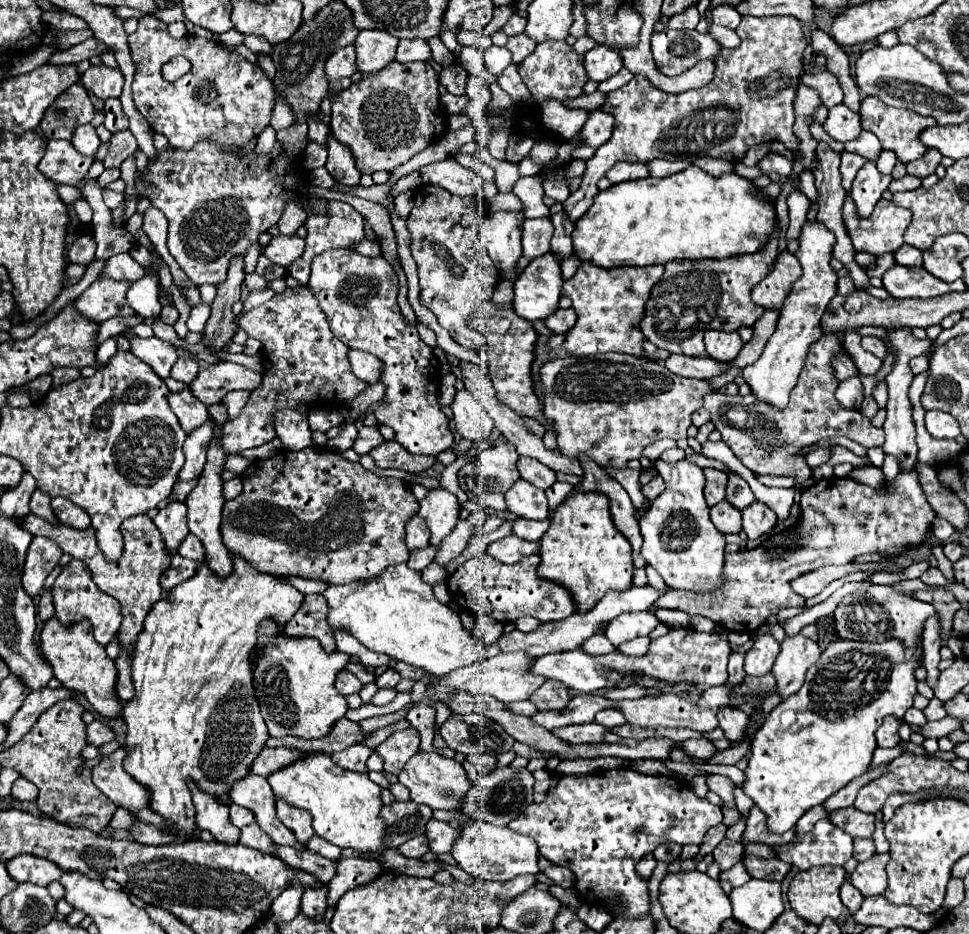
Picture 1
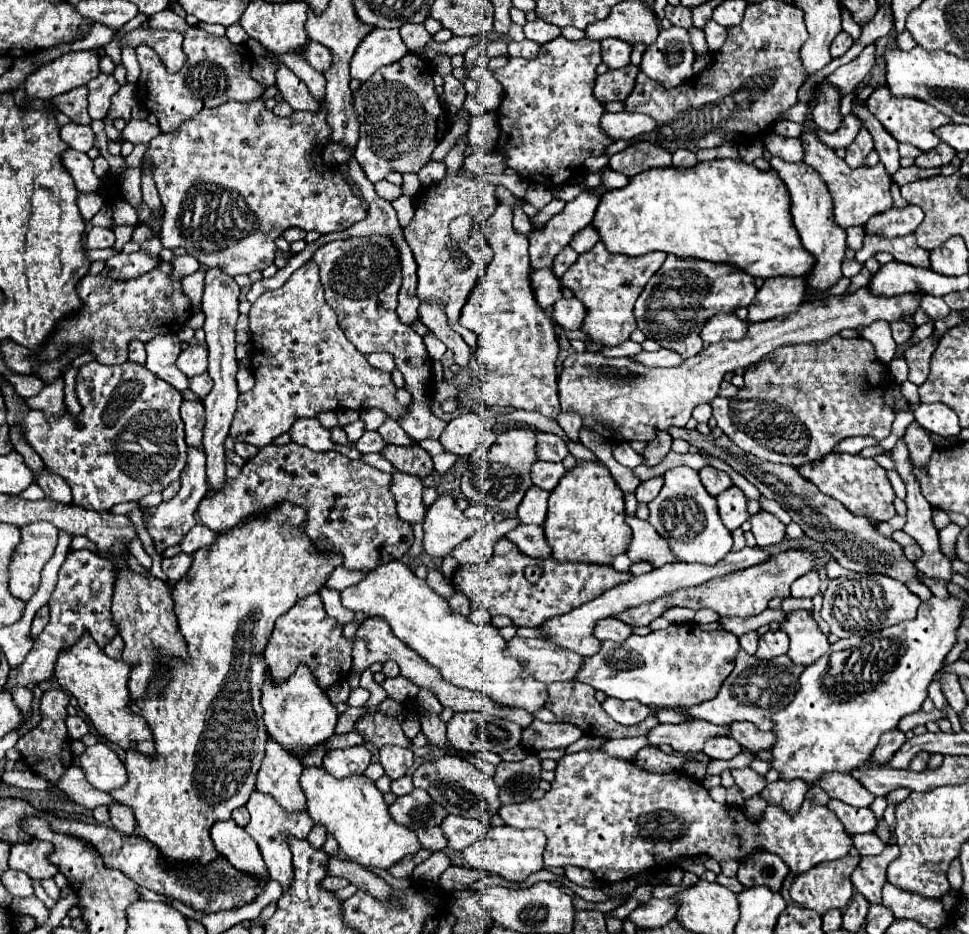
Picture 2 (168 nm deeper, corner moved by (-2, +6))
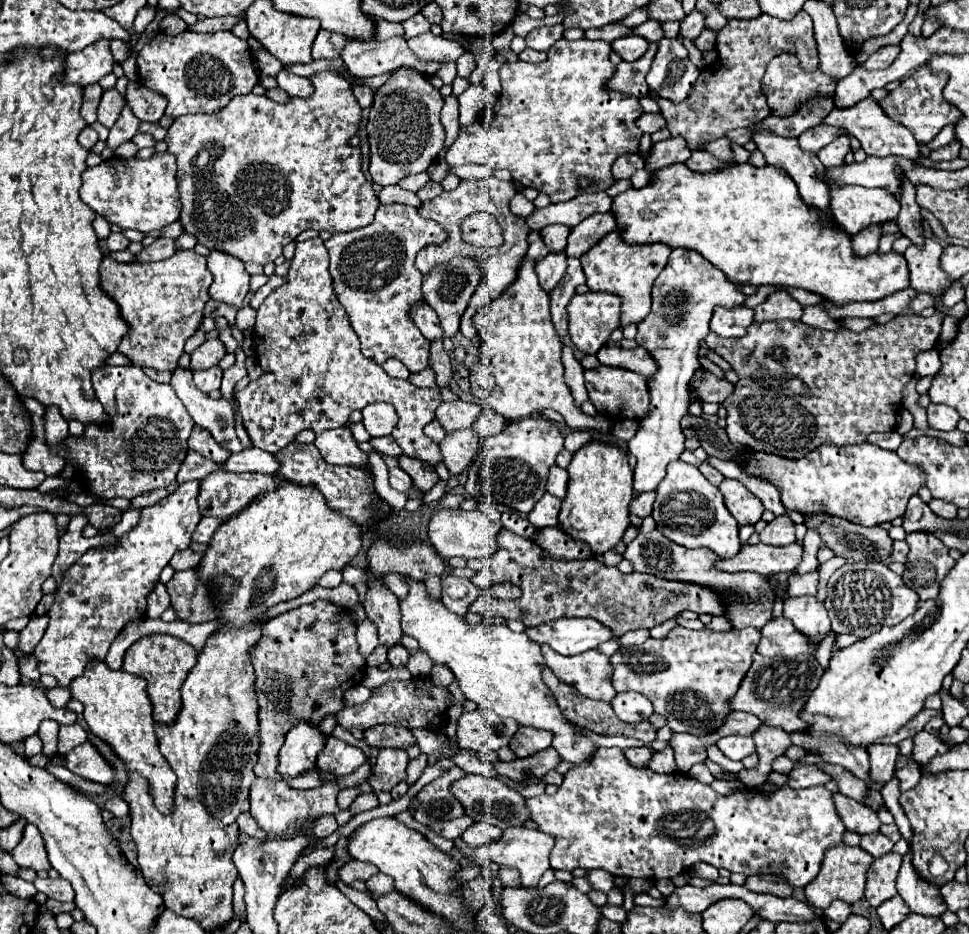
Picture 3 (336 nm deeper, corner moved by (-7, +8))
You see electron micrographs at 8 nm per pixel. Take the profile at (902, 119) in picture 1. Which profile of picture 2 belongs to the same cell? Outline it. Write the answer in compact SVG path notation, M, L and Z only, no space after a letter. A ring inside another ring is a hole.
M877 87L867 99L867 107L881 121L881 125L893 135L893 139L897 143L909 143L921 151L931 151L939 143L939 139L933 135L933 131L937 127L949 123L949 119L935 107L931 107L919 99L911 99L911 97L893 97L887 91L887 87Z

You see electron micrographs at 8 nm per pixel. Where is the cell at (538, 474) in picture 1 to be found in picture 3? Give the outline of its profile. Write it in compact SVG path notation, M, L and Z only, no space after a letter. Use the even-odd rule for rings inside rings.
M554 465L550 469L550 475L548 475L548 493L556 495L558 499L564 499L566 497L566 489L568 489L568 471L560 469L558 465Z

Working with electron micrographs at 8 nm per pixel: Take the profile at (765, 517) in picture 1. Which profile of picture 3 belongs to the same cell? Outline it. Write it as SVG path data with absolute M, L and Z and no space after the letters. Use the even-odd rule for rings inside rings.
M788 515L776 517L774 521L770 521L762 531L760 531L760 543L764 545L776 545L776 547L784 547L794 543L794 523L790 521Z

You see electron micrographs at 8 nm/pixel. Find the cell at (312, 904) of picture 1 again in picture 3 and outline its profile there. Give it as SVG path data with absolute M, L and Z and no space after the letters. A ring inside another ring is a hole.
M352 859L350 863L346 863L340 871L338 871L338 875L340 875L340 879L344 881L344 883L352 883L352 881L368 881L372 875L376 875L378 873L378 869L372 865L372 863L362 863L362 861L356 861L356 859Z

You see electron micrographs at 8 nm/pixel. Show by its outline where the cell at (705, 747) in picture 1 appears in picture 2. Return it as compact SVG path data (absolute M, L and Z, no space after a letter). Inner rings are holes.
M717 735L705 741L703 751L711 757L711 759L731 759L737 753L743 751L743 747L739 747L739 743L735 743L735 739L727 737L727 735Z

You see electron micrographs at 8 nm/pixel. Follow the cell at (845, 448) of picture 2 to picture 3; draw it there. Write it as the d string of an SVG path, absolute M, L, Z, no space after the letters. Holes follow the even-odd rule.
M886 431L886 433L872 433L868 437L868 441L872 445L878 445L882 449L888 449L888 451L896 451L902 443L902 435L898 431Z

